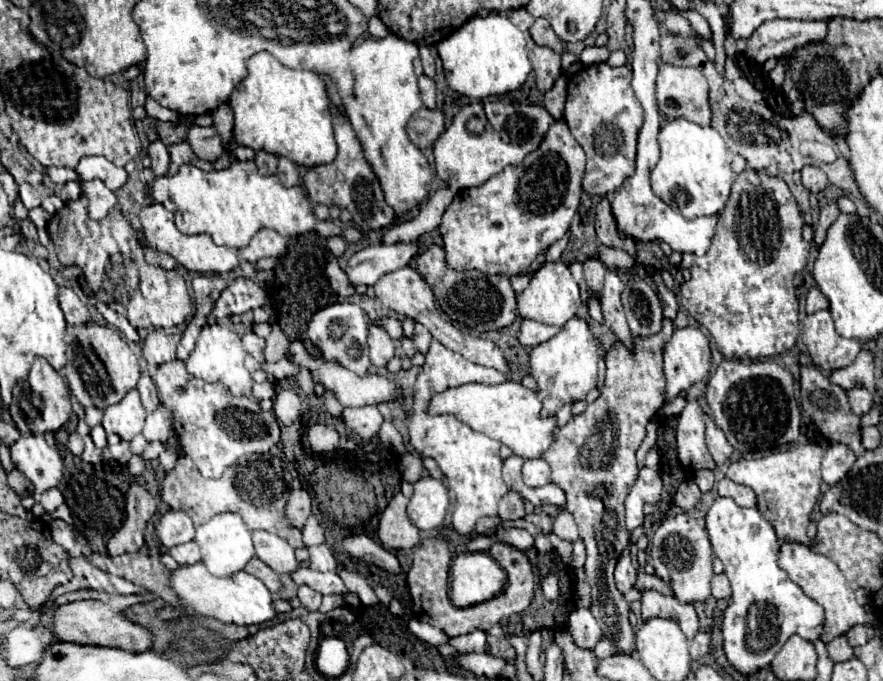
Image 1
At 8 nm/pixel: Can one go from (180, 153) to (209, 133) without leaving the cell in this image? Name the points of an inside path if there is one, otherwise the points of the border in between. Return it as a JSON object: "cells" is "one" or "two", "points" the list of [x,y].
{"cells":"two","points":[[187,141],[188,144],[190,144],[190,146],[192,147],[194,154],[198,156],[200,160],[205,160],[213,163]]}

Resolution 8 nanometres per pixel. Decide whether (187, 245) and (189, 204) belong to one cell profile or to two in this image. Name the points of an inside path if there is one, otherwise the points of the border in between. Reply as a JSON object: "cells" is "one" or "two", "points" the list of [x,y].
{"cells":"two","points":[[152,201],[162,204],[164,208],[172,212],[175,216],[175,225],[180,232],[187,235],[208,234],[217,245],[229,246],[238,251]]}

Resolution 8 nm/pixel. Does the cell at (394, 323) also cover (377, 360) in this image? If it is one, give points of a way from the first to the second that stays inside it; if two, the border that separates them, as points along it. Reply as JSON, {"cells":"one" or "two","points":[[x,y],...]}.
{"cells":"two","points":[[375,322],[376,324],[383,326],[384,330],[386,330],[386,332],[388,332],[388,334],[393,338],[393,341],[397,343]]}

